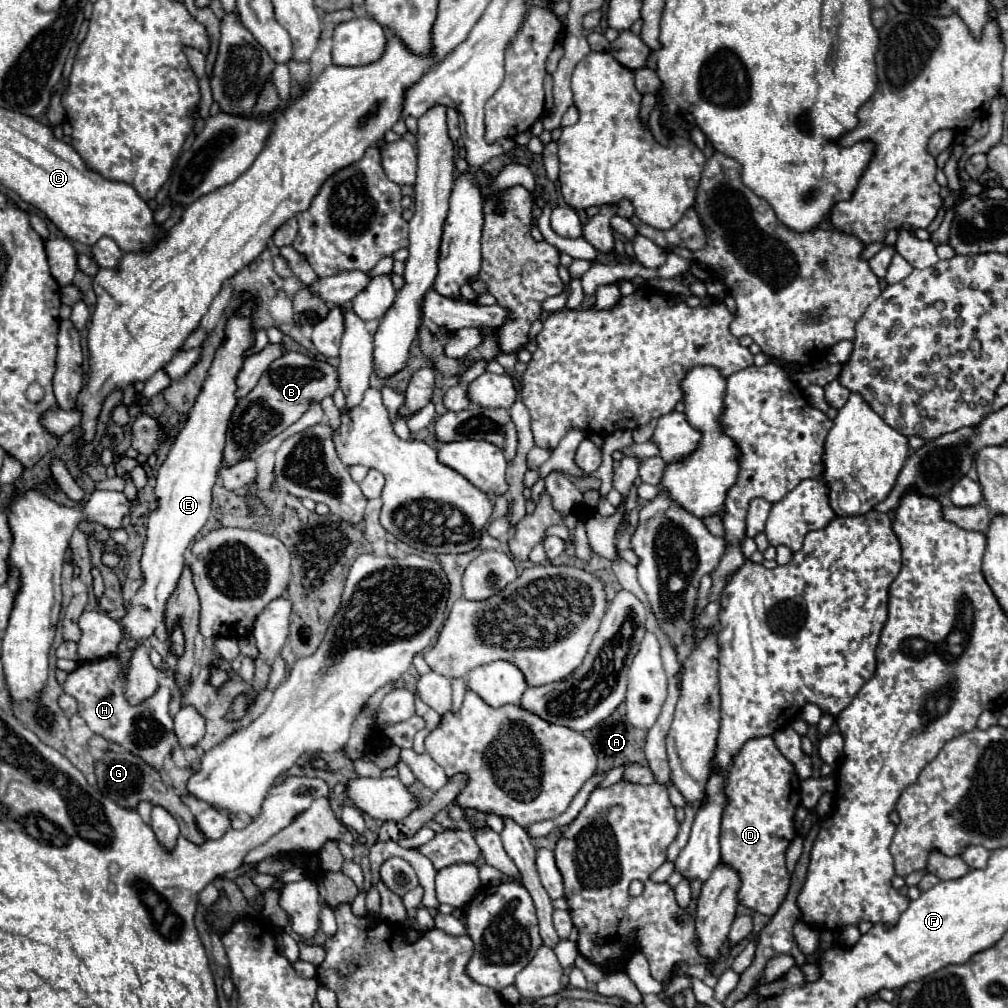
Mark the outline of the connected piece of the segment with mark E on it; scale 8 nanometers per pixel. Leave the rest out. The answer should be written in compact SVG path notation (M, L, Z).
M246 298L240 308L228 318L224 328L224 344L218 346L208 376L202 384L202 390L188 412L184 428L178 432L168 458L156 472L156 502L158 508L148 518L148 538L142 554L142 572L144 586L128 604L128 614L124 616L126 636L120 642L120 664L126 672L126 650L134 642L148 638L160 624L164 624L164 606L168 596L174 592L174 586L184 568L184 550L192 538L202 530L210 516L212 486L216 482L218 466L222 464L222 450L226 444L226 430L230 416L236 408L236 376L242 370L246 352L254 346L254 308L256 298Z

